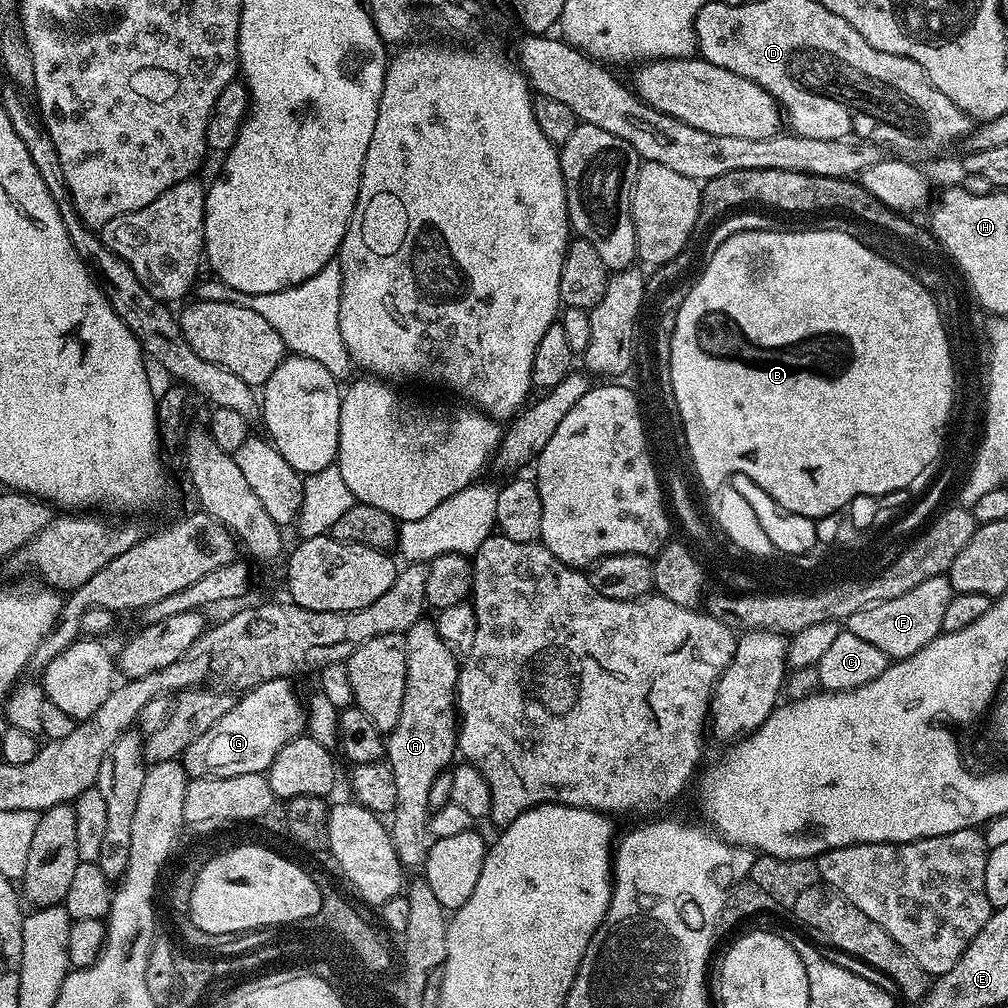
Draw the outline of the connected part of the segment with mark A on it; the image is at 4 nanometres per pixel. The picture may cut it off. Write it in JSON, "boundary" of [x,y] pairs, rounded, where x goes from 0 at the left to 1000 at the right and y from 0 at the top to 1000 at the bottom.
{"boundary":[[[418,613],[411,617],[403,628],[403,634],[403,692],[399,692],[395,720],[391,720],[391,724],[383,730],[383,757],[387,764],[391,764],[395,787],[395,796],[387,808],[387,824],[398,859],[403,863],[417,863],[430,835],[425,823],[427,780],[431,780],[431,772],[435,772],[435,768],[449,757],[448,749],[451,751],[454,746],[452,678],[456,672],[456,659],[446,641],[438,637],[428,614]]]}

